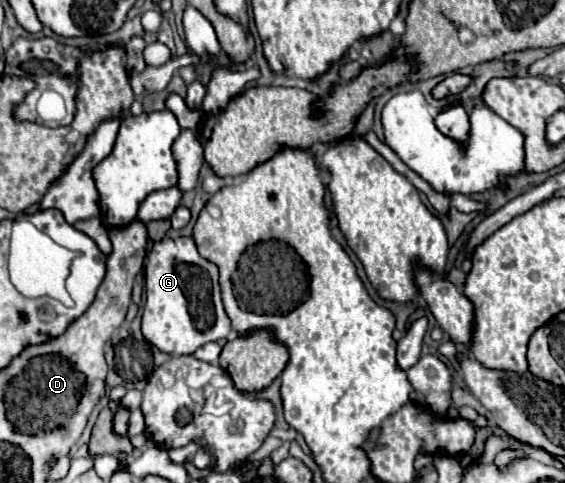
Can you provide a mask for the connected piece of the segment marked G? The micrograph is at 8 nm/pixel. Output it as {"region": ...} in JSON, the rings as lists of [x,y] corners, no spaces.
{"region":[[[191,237],[179,239],[163,239],[153,245],[147,253],[145,261],[145,307],[143,307],[143,335],[145,339],[165,353],[175,355],[191,355],[195,349],[209,341],[219,341],[229,335],[231,321],[223,309],[221,301],[221,287],[219,287],[219,273],[217,265],[203,259],[195,247]]]}

